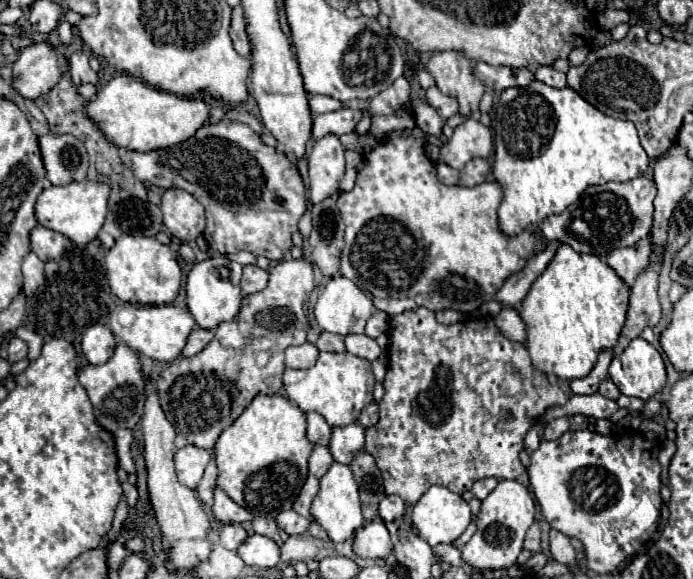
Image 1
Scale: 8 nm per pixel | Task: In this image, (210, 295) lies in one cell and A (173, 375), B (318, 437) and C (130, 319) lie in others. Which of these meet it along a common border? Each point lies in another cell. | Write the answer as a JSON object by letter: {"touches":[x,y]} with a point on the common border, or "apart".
{"A":{"touches":[233,317]},"B":"apart","C":{"touches":[192,315]}}

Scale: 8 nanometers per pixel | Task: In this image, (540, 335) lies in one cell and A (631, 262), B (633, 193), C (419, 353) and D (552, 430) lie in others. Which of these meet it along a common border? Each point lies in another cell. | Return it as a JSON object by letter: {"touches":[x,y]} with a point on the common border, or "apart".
{"A":{"touches":[616,272]},"B":{"touches":[582,252]},"C":{"touches":[531,361]},"D":"apart"}

